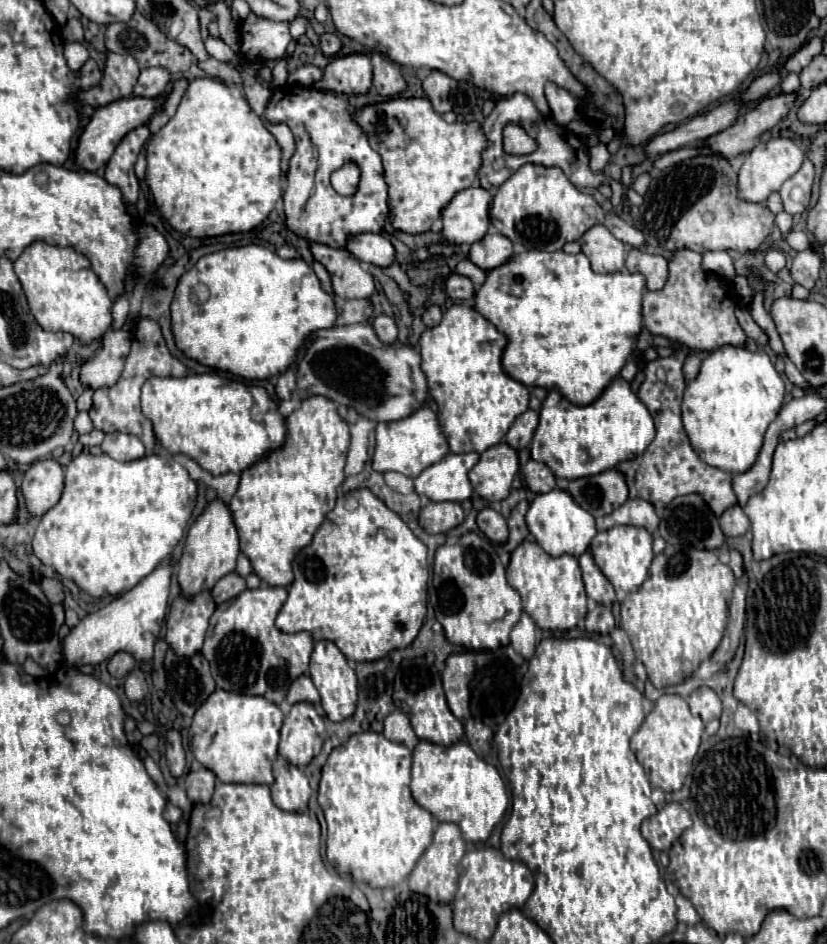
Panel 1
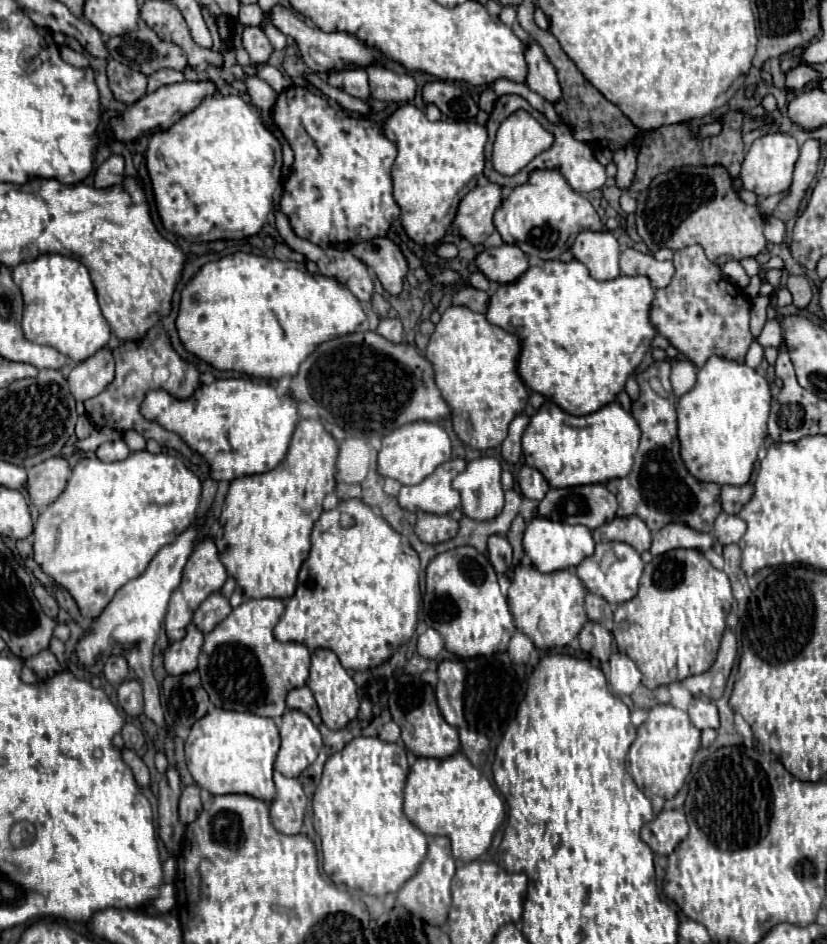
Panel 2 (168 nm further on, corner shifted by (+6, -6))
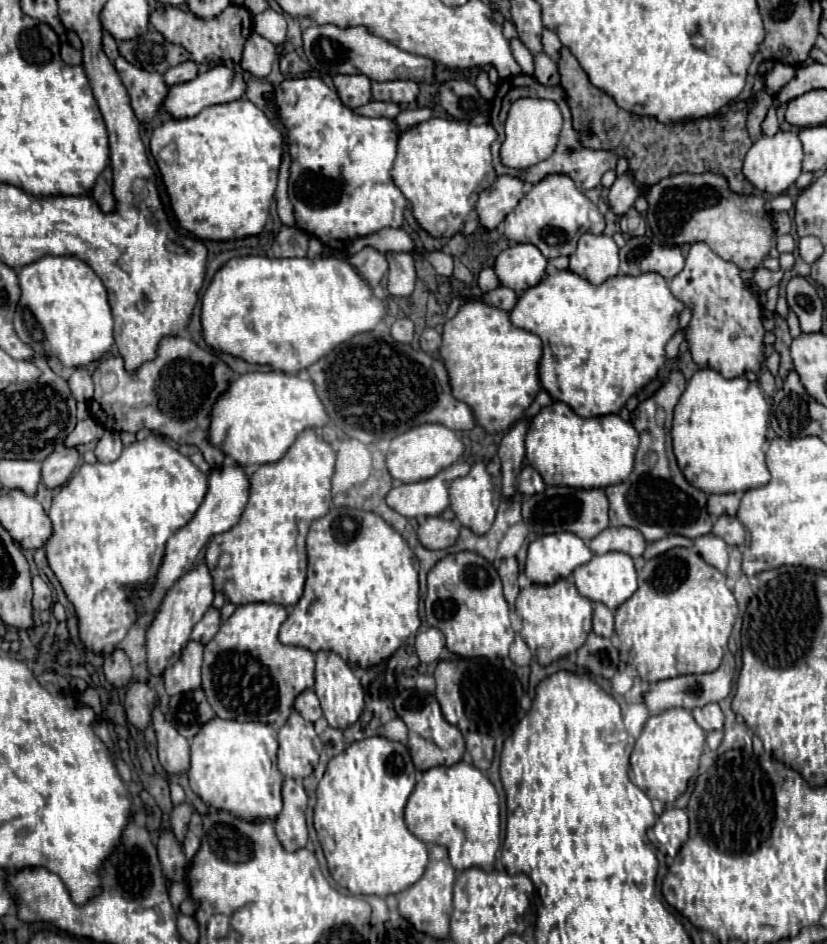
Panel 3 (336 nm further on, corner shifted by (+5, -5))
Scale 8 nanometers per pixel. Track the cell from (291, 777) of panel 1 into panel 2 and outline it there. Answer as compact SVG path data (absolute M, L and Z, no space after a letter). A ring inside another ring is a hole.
M275 771L273 775L277 795L271 801L271 821L279 833L293 835L301 831L303 825L303 813L307 805L307 797L303 793L303 787L299 779L291 779Z

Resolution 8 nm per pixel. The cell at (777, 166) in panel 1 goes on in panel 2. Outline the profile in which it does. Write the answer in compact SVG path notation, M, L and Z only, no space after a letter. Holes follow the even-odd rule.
M767 133L767 135L755 139L749 153L745 155L745 161L743 161L741 173L739 173L739 177L743 181L743 189L753 191L757 197L769 197L769 195L787 191L791 185L791 175L793 175L797 157L799 157L799 145L791 135Z

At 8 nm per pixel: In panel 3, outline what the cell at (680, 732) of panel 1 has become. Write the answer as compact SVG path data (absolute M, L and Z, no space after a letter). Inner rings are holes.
M668 708L658 716L650 716L640 738L634 744L630 758L630 778L638 784L648 798L674 802L686 792L688 780L698 770L698 760L704 748L704 732L698 728L692 712L686 708Z

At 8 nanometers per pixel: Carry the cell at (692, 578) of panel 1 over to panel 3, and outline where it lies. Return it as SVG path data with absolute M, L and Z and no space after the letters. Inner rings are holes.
M672 548L644 564L638 574L638 590L616 608L618 650L626 664L634 666L646 682L658 682L682 674L714 672L726 652L728 638L738 614L738 604L726 584L726 576L708 566L692 548Z

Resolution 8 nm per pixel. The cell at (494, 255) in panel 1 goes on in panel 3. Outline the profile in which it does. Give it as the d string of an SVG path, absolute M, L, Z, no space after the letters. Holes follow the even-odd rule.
M514 244L500 252L494 270L502 286L514 288L522 294L524 290L540 284L546 276L546 264L548 260L538 248L534 248L534 244Z

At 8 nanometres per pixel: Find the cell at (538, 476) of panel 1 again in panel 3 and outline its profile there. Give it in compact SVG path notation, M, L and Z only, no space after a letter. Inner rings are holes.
M524 466L522 472L520 472L520 476L518 476L518 492L532 496L532 494L542 492L544 488L546 486L544 486L540 474L532 466Z

